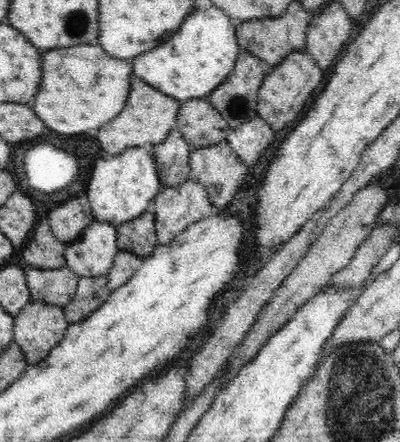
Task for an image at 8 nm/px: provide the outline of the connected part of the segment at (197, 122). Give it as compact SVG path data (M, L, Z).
M206 97L181 101L177 129L194 148L213 146L228 140L230 126Z

